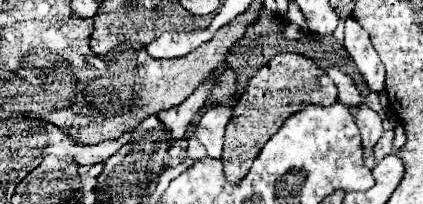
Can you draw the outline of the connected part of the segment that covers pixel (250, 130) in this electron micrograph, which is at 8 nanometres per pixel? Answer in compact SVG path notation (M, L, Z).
M280 53L268 65L264 65L248 83L246 93L240 95L238 103L234 105L234 119L230 121L224 137L224 173L228 181L242 181L252 161L258 157L266 141L282 127L282 123L302 111L306 105L334 105L338 101L336 85L328 79L326 71L316 67L312 59L306 59L296 53Z

